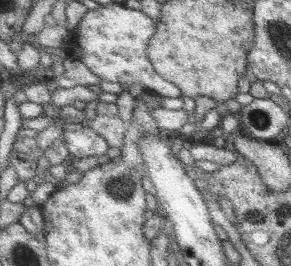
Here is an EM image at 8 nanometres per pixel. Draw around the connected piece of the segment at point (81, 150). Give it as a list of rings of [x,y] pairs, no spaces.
[[[71,124],[67,127],[64,139],[69,146],[73,159],[82,157],[99,157],[108,155],[112,146],[103,135],[94,131],[91,126]]]

